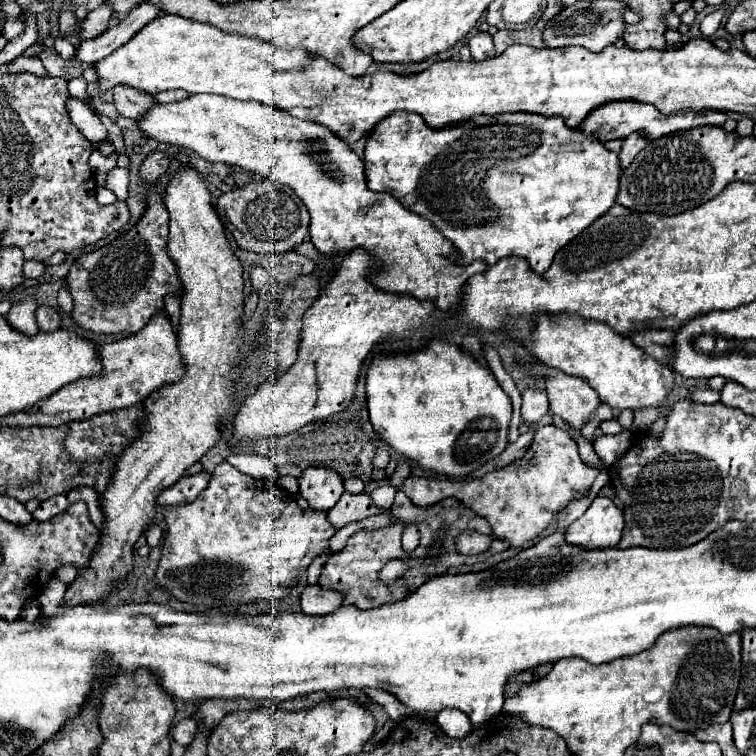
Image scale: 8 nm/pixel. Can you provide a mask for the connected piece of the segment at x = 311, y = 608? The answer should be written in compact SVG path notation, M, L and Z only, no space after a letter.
M305 586L301 592L301 610L307 614L327 614L341 606L343 594L337 590L323 590L321 586Z

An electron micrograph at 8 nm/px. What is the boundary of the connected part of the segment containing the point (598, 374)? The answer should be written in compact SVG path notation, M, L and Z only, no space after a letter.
M543 314L537 320L537 328L523 344L547 366L583 378L593 390L597 390L601 402L611 408L659 408L675 384L675 372L669 366L647 356L629 338L607 328L607 324L583 320L579 316L561 314L551 318Z

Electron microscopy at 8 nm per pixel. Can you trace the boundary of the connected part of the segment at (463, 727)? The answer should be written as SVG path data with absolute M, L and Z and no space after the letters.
M451 708L437 714L437 724L451 738L463 738L465 734L471 732L471 720L467 718L467 714L459 710L451 710Z

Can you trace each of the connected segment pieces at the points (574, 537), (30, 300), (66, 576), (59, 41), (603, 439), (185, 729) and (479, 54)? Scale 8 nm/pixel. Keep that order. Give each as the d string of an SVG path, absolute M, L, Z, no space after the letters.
M595 498L587 512L575 520L565 536L569 544L583 548L609 548L621 540L623 512L609 498Z
M27 296L25 300L13 304L13 308L7 314L7 320L21 332L35 334L35 330L39 330L35 320L35 310L37 310L37 296Z
M61 566L61 568L55 572L55 576L66 585L70 585L71 582L77 578L77 572L79 572L79 570L77 570L75 566Z
M55 38L55 50L57 50L57 54L63 58L63 60L67 60L67 62L71 62L71 60L75 60L75 46L73 44L69 44L65 38Z
M625 430L623 434L617 434L617 436L601 434L593 442L595 452L607 466L611 466L615 460L619 460L619 456L623 456L627 452L627 448L631 448L631 444L633 444L633 432L629 432L629 430Z
M185 718L173 728L173 740L181 746L189 746L195 734L197 734L197 722L193 718Z
M477 32L467 40L467 46L471 48L473 60L487 60L495 56L495 48L493 48L493 38L489 32Z

